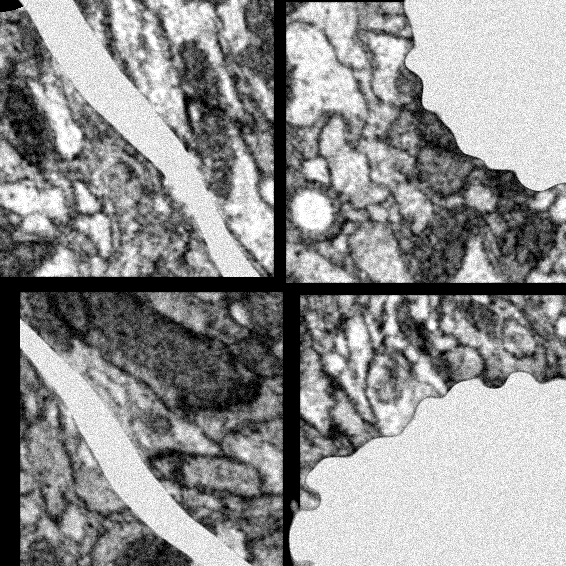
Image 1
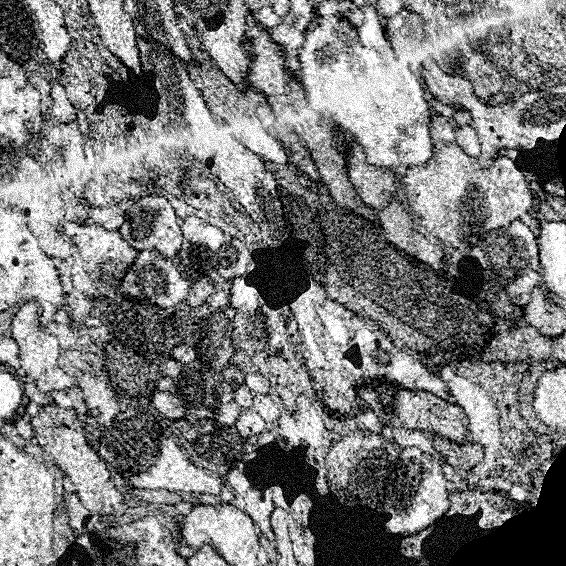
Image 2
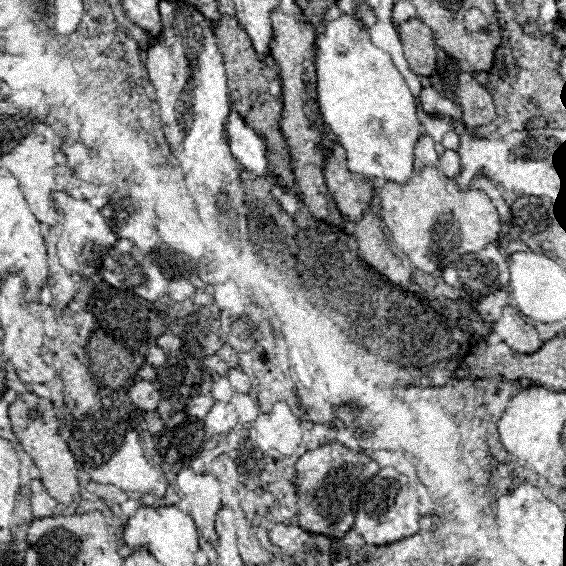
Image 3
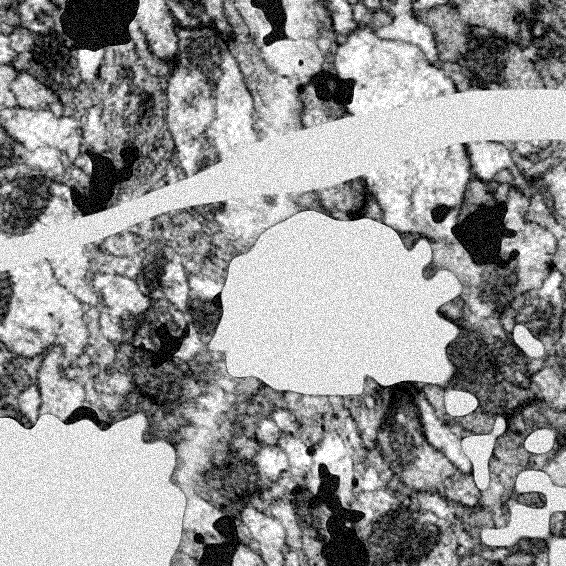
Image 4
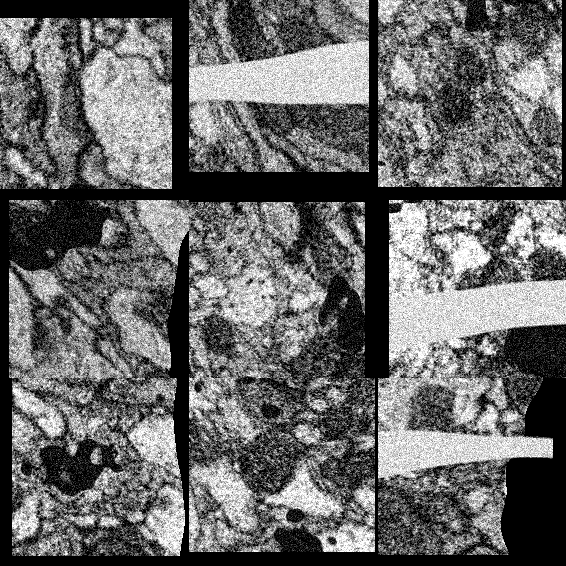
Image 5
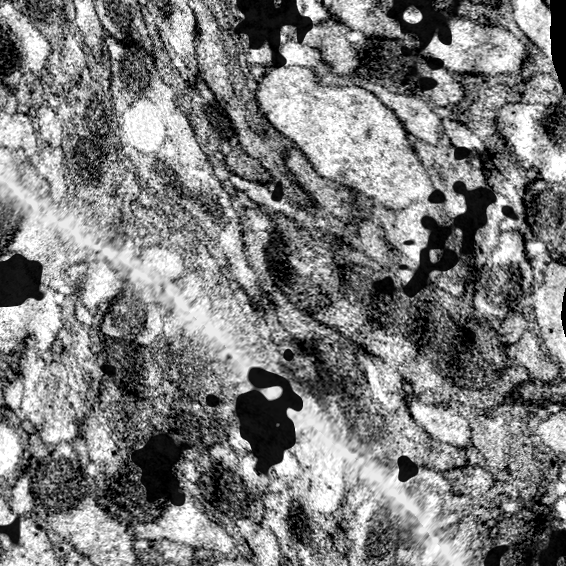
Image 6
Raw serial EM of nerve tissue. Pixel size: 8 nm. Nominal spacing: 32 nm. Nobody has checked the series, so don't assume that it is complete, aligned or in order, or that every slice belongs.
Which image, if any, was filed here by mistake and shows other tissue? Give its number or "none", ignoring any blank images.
none

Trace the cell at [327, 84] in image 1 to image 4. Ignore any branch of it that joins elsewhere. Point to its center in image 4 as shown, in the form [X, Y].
[16, 297]

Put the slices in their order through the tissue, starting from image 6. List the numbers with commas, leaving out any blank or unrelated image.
6, 5, 4, 3, 2, 1

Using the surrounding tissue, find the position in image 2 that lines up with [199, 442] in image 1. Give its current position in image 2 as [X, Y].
[418, 377]

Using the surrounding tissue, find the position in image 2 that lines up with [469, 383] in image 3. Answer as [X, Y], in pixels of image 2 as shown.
[500, 365]

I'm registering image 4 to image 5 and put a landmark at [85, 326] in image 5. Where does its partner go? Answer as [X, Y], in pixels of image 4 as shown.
[522, 196]

